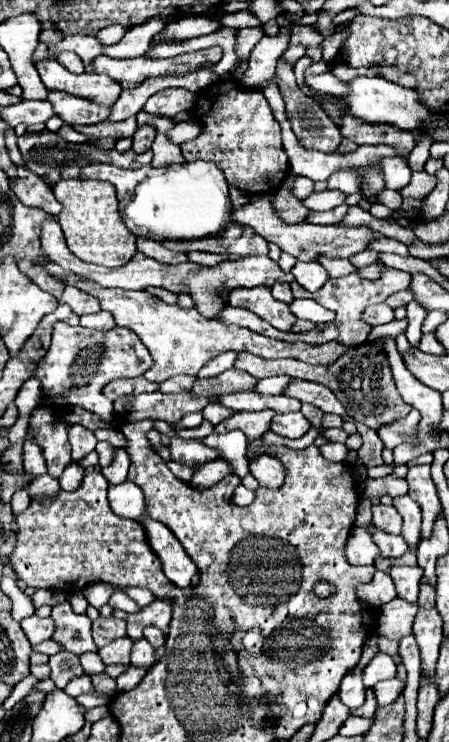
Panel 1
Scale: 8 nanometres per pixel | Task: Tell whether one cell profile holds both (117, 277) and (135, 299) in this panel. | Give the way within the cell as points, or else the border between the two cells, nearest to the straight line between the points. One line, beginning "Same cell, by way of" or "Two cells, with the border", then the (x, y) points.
Two cells, with the border (48, 260), (55, 262), (68, 272), (73, 272), (82, 278), (93, 280), (100, 284), (100, 286), (126, 290), (147, 290)

